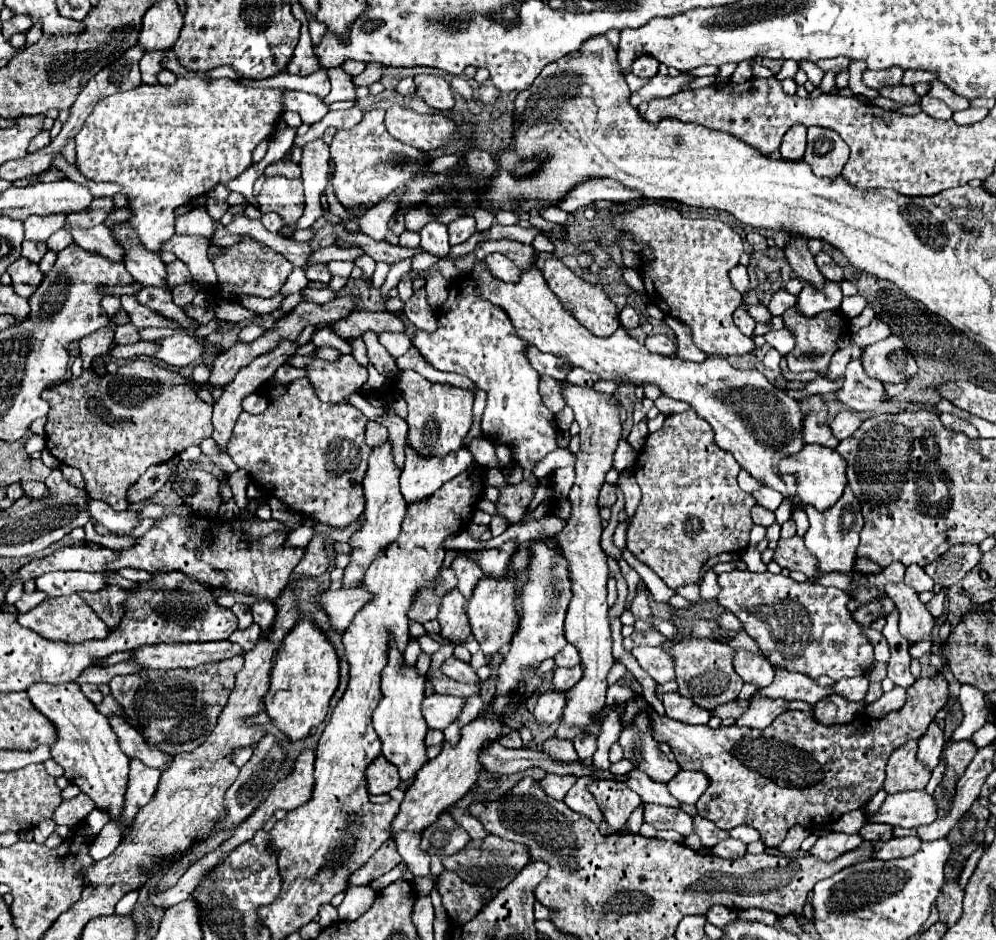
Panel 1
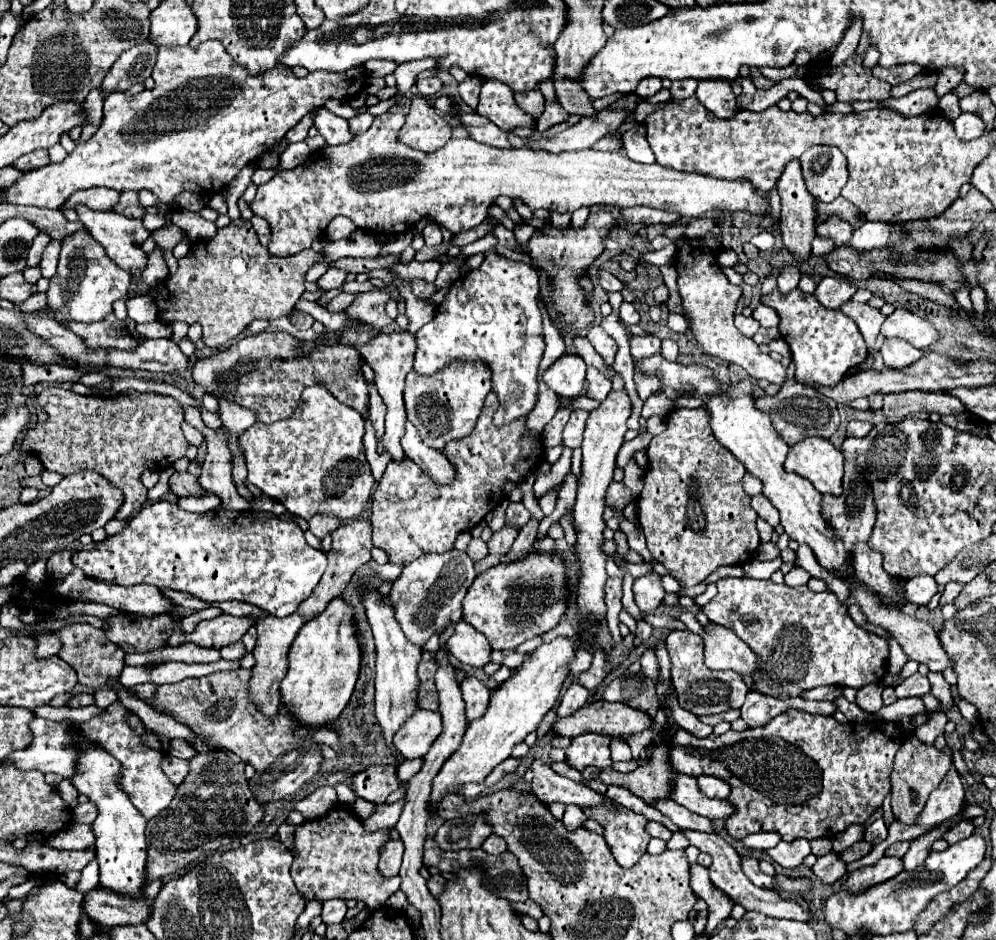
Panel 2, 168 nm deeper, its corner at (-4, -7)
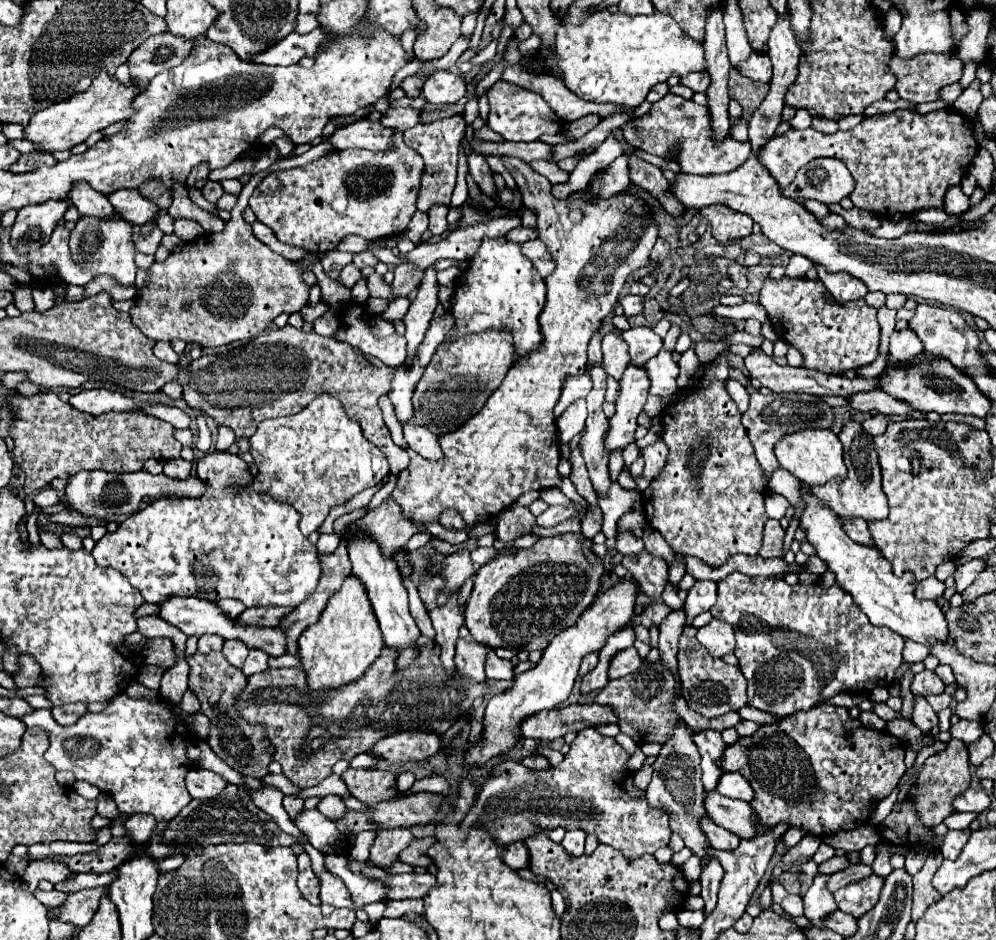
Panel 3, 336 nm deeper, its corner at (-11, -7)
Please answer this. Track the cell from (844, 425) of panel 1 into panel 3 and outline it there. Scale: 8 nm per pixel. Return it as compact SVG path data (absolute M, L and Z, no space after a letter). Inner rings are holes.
M876 414L876 416L868 418L868 420L864 420L862 426L864 426L864 430L866 430L870 436L880 436L880 434L884 434L884 430L886 430L886 426L888 426L890 420L892 420L890 416Z

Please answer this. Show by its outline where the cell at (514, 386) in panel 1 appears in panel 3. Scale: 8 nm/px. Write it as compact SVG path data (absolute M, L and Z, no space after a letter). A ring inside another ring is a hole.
M484 238L464 276L456 284L454 296L456 304L450 312L456 318L456 328L452 328L448 338L480 334L488 328L504 328L514 334L518 358L540 348L542 334L538 316L544 308L546 284L536 268L532 268L532 262L520 252L520 244L504 238Z

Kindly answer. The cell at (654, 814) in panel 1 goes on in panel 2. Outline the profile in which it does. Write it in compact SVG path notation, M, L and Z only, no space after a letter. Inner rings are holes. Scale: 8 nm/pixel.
M681 830L687 840L697 846L701 852L707 852L713 856L713 864L709 866L709 876L711 876L711 882L717 884L719 890L723 890L735 904L741 904L745 910L753 910L753 912L761 912L765 916L771 916L771 918L787 918L787 920L801 920L801 922L809 922L811 920L811 914L805 912L797 902L793 900L785 900L781 898L777 892L771 892L771 890L763 890L763 888L757 888L755 884L751 884L751 880L741 872L741 866L739 866L739 854L737 850L727 844L721 836L717 834L707 834L707 832L687 832L687 830Z

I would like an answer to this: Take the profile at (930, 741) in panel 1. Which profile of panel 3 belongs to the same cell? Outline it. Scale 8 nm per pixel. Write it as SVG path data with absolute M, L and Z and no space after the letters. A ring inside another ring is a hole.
M914 696L912 722L914 722L920 730L924 730L924 732L930 732L930 728L938 724L938 716L936 716L936 712L932 710L932 706L928 704L926 696Z

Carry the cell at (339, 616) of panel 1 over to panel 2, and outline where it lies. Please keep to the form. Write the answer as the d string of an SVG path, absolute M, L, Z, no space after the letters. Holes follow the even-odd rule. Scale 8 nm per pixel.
M449 550L447 554L427 554L413 560L393 582L387 596L405 636L411 638L413 644L423 646L437 630L447 628L453 622L451 616L461 608L461 602L475 576L473 560L459 550Z

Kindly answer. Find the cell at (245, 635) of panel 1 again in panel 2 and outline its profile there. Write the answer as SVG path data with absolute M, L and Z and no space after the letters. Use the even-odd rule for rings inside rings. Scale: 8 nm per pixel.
M235 642L235 644L229 644L225 648L221 648L221 656L225 660L239 660L245 656L245 646L243 642Z

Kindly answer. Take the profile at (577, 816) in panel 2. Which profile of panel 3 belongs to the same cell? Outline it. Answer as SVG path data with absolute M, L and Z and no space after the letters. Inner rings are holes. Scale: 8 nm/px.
M570 830L570 832L566 832L566 836L562 840L562 848L568 852L568 856L582 856L584 840L586 840L586 834L582 830Z

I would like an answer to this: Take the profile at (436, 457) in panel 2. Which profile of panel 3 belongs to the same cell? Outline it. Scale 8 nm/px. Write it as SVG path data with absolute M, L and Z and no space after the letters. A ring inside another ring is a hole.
M408 422L402 426L404 426L404 438L414 452L424 456L426 460L440 460L442 458L438 436L434 436L432 432L428 432L428 428L424 428L420 424Z

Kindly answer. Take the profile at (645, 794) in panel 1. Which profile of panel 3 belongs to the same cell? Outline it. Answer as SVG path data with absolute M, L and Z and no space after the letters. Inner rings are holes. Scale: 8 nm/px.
M710 818L702 820L702 830L704 830L706 838L710 840L712 848L716 848L716 850L732 850L732 848L738 848L738 844L740 844L740 838L736 834L728 832L726 828L720 828Z

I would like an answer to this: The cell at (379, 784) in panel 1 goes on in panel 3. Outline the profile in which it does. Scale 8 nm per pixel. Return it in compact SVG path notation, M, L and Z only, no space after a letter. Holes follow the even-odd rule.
M348 768L342 776L350 794L364 804L378 804L392 800L396 792L396 776L384 770L356 770Z

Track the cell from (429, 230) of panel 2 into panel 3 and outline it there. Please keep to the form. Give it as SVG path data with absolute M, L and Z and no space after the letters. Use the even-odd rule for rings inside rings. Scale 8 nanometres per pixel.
M432 206L428 210L428 216L430 216L430 226L428 228L434 236L440 236L446 230L446 226L448 226L446 214L448 214L448 206Z

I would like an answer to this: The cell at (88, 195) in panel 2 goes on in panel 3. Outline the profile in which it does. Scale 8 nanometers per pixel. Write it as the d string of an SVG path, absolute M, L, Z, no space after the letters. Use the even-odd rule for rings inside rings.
M136 188L114 192L108 196L108 200L124 220L128 220L130 224L136 224L136 226L148 224L148 220L154 220L160 212L160 208L156 208L156 204L152 204L152 200L140 196L140 192Z

